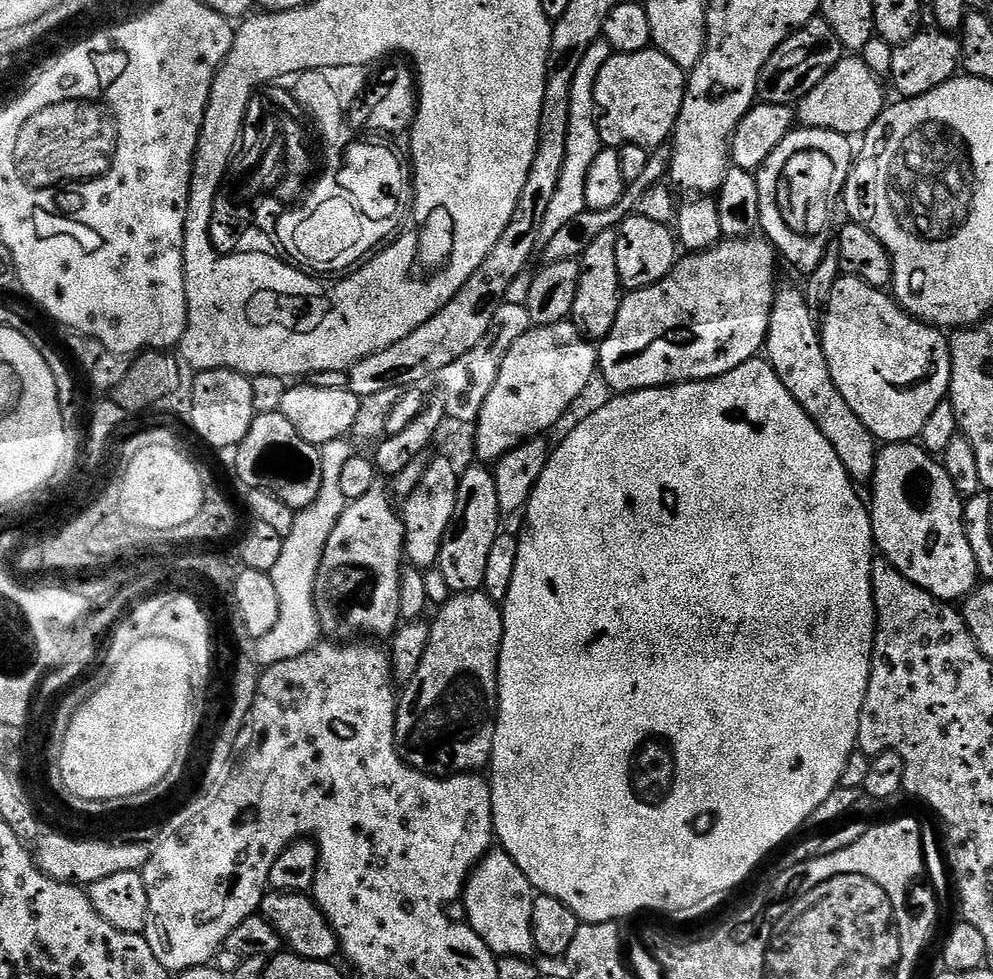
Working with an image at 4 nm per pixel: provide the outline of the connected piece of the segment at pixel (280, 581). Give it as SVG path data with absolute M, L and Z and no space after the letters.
M347 439L326 442L320 448L322 490L318 490L318 499L313 504L295 513L293 530L290 531L289 537L284 538L282 558L278 558L278 566L274 566L274 570L270 573L274 590L278 590L280 609L274 630L270 630L270 634L266 634L254 644L256 647L254 659L261 669L274 666L278 662L286 662L290 658L298 658L321 643L320 619L314 602L318 566L322 562L330 530L334 530L338 518L342 518L346 507L342 494L342 466L346 466L346 462L350 462L353 455L353 445Z

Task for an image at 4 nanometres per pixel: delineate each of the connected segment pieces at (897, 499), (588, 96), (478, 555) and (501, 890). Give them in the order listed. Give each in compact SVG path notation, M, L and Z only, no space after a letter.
M916 442L884 444L876 453L871 488L872 538L879 555L889 560L907 580L926 590L935 600L963 601L977 587L976 563L974 550L970 550L964 529L964 500L958 490L954 490L954 482L950 482L950 474L946 474L943 463L925 452Z
M602 38L595 40L590 50L586 50L578 74L574 74L574 86L570 90L570 130L566 134L566 162L562 162L562 178L558 178L558 191L555 192L550 207L546 210L546 218L542 218L541 245L550 242L550 238L563 225L567 225L586 209L586 174L590 174L590 165L594 163L594 158L598 158L602 147L596 121L598 113L594 86L602 66L606 66L606 62L613 55L612 47L605 40Z
M487 467L468 468L459 473L458 498L454 502L454 518L442 538L438 569L442 572L452 594L478 592L486 578L486 558L494 546L494 538L502 531L502 517L498 506L498 488L495 475Z
M496 846L493 847L492 851L483 856L477 868L472 869L472 875L468 877L467 882L464 884L462 905L464 904L464 912L468 915L466 917L468 927L472 928L483 938L488 949L497 957L523 956L528 958L536 952L534 934L530 926L533 899L534 889L532 883L526 878L526 874L522 874L522 870L514 862L514 858L510 858L508 852Z

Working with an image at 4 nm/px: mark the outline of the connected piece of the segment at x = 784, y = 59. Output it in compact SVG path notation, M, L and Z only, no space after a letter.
M813 18L808 24L796 29L770 54L758 74L757 97L765 104L799 105L801 98L810 94L830 70L845 55L845 48L834 30L822 18Z

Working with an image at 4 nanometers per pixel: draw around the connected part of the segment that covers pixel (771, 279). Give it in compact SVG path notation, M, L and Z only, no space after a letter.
M724 238L721 239L719 244L715 244L713 248L706 248L702 252L693 252L691 254L684 254L677 259L676 264L669 270L662 279L660 279L656 284L651 284L645 288L637 288L635 290L629 291L627 295L621 299L620 309L618 310L618 318L614 322L614 326L610 330L610 334L605 338L605 340L599 341L598 344L598 372L602 377L604 375L604 380L613 389L611 390L616 394L623 394L625 392L641 392L647 388L667 388L674 384L686 384L694 380L713 380L718 378L722 374L726 374L730 370L734 370L738 366L742 366L747 360L755 360L761 355L762 349L765 347L766 341L768 339L768 327L770 326L770 314L772 313L772 303L776 297L776 289L778 287L778 279L776 280L776 260L778 264L778 253L771 244L768 243L767 239L759 238L760 240L752 240L753 238Z

